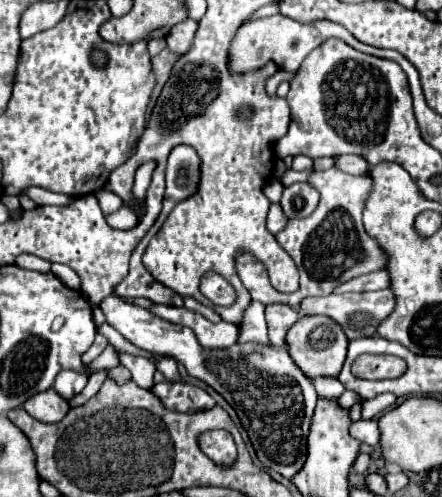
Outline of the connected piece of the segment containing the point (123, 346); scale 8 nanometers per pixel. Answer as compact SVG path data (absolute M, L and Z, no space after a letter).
M104 322L104 324L98 328L98 332L102 332L102 334L108 338L108 342L112 344L112 348L114 348L118 354L129 353L133 355L141 355L156 363L156 359L152 354L143 351L142 349L138 348L138 346L134 346L132 342L128 342L128 340L126 340L126 338L124 338L120 332L116 332L116 330L114 330L110 324L106 324L106 322Z

